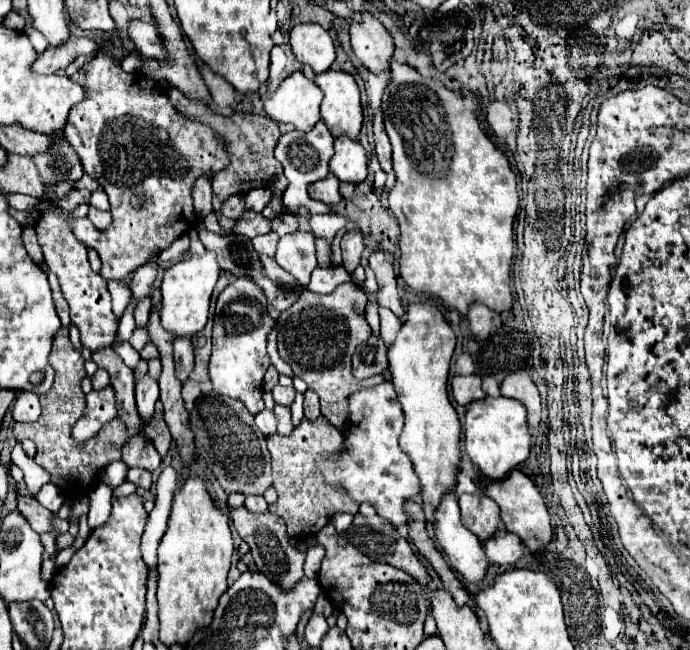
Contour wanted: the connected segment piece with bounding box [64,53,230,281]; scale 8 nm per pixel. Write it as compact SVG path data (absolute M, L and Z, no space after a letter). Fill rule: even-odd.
M104 53L88 61L70 79L84 87L86 97L70 109L68 121L64 125L64 135L76 149L84 171L100 181L112 205L112 223L108 229L98 231L87 217L70 217L70 226L78 241L98 251L102 259L100 277L104 277L106 281L122 279L140 265L148 263L158 251L170 247L176 237L196 225L196 213L190 195L192 185L200 175L212 175L224 169L230 163L230 157L226 153L224 141L216 137L210 125L180 115L178 109L172 105L168 93L162 87L158 91L158 83L154 79L140 73L126 73L120 65L116 65L116 61L112 61L112 57L106 57ZM132 195L144 195L144 203L140 209L130 207Z

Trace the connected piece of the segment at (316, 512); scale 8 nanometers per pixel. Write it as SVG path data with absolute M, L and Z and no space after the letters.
M318 417L312 423L304 419L294 429L294 433L286 437L274 433L266 441L268 441L268 451L272 455L274 487L278 491L278 501L268 509L286 521L290 537L304 537L304 535L314 537L332 519L334 513L344 511L354 515L358 511L358 503L352 501L342 487L326 483L316 467L318 455L336 459L344 443L340 431L334 425L330 425L324 417Z

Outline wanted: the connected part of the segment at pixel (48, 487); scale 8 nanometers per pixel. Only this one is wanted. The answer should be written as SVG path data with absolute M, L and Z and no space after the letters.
M46 483L46 485L40 489L40 493L36 495L36 499L38 499L40 504L46 507L46 509L58 511L58 509L62 507L62 503L64 503L64 493L62 493L56 485Z

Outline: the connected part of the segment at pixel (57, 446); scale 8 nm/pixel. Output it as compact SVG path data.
M60 327L54 337L50 365L56 369L56 377L54 377L50 391L39 396L42 413L38 421L36 423L14 423L14 437L32 439L36 443L36 449L38 449L36 463L52 475L52 483L56 483L68 497L86 495L94 489L98 473L112 461L120 459L118 451L128 438L127 428L120 419L116 418L106 423L98 431L98 435L92 437L92 441L86 441L86 443L72 441L70 429L74 421L78 421L80 415L84 413L84 405L80 405L80 401L84 401L80 383L86 377L86 369L84 369L84 357L80 355L80 351L72 347L68 327Z

